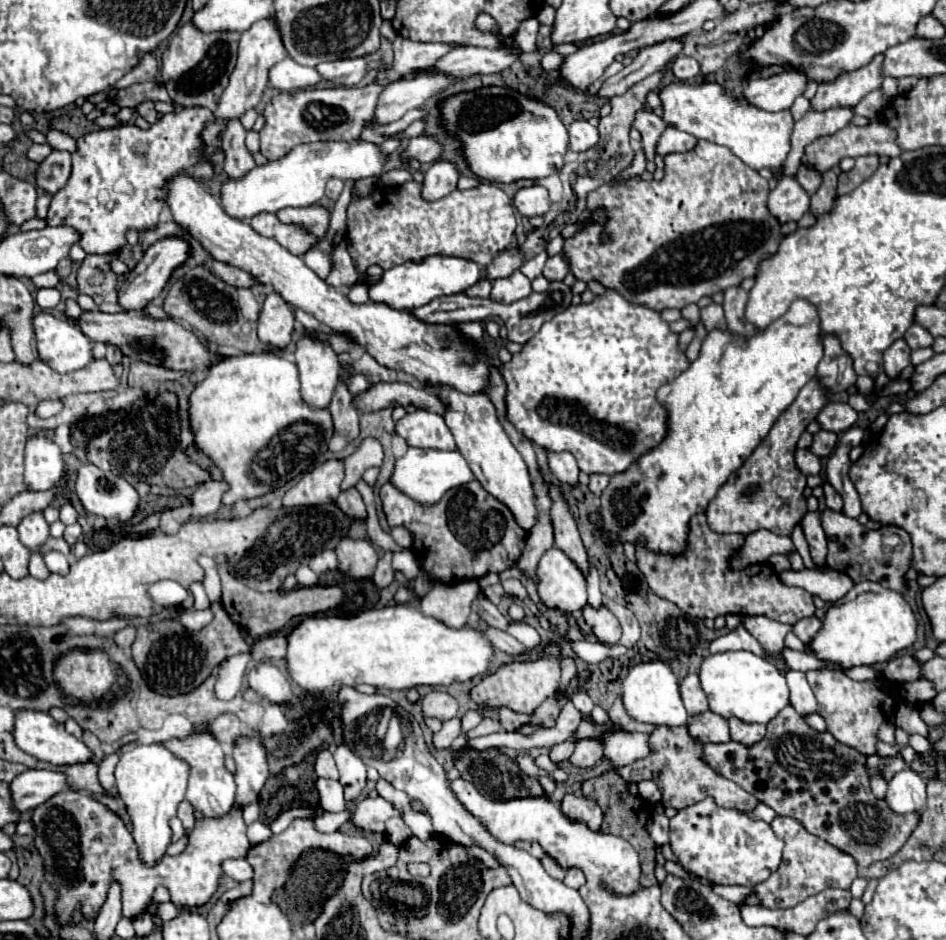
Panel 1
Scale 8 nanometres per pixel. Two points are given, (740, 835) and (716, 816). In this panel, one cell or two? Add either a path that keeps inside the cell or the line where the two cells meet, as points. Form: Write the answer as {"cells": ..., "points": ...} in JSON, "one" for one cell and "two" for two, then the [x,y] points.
{"cells":"one","points":[[729,820]]}

